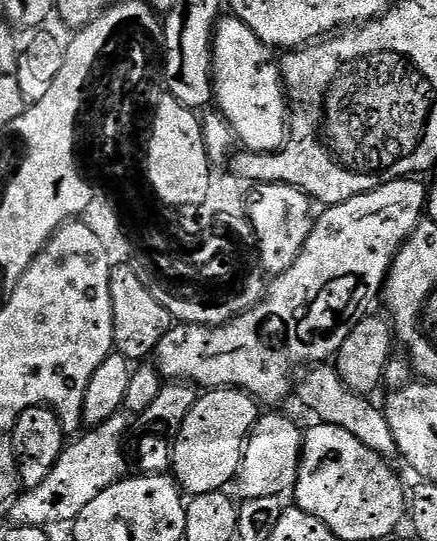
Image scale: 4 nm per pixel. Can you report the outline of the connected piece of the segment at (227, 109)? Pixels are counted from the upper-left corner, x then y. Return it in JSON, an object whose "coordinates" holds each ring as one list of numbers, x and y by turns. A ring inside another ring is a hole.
{"coordinates":[[224,16,216,23,214,37,212,39,212,88,214,91,214,106,219,114,232,125,232,133,238,139,245,151,253,154,274,154,277,150,284,149,284,143,288,140,288,120,290,117,290,103,286,97,284,88,284,79,280,76,280,63,274,57,272,59,273,51,261,40,252,29,250,29,244,21,235,16]]}

